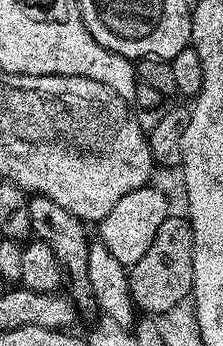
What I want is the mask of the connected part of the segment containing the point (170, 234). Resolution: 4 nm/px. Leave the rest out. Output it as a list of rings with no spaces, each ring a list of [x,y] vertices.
[[[168,216],[165,224],[157,228],[149,252],[129,268],[131,300],[144,315],[156,316],[174,305],[188,301],[193,280],[193,232],[186,217]]]

